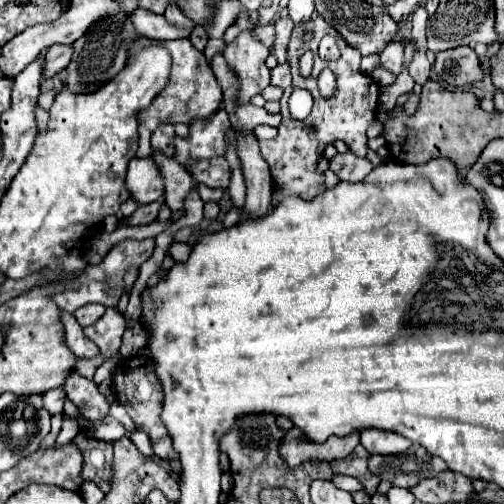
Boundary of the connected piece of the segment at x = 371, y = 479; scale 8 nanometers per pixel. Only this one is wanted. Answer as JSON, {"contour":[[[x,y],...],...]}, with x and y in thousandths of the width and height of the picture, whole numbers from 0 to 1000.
{"contour":[[[708,883],[704,895],[685,907],[685,911],[665,911],[657,915],[657,931],[661,938],[677,938],[677,942],[696,942],[696,946],[708,946],[720,962],[724,962],[724,974],[736,982],[748,974],[748,962],[756,958],[752,946],[744,946],[740,938],[732,938],[728,931],[728,907],[736,899],[728,899],[720,891],[720,883]]]}

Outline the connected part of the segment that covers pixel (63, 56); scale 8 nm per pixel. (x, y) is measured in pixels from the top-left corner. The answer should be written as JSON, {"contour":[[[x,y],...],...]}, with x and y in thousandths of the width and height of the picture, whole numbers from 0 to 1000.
{"contour":[[[101,89],[89,105],[89,133],[85,133],[85,153],[97,157],[109,145],[125,141],[145,109],[145,93],[141,89]]]}

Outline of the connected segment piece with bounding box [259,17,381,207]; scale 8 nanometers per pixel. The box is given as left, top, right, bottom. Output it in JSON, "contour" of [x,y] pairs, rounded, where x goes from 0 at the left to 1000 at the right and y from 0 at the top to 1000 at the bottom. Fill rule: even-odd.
{"contour":[[[625,34],[613,38],[605,46],[589,46],[581,54],[577,77],[569,85],[569,117],[577,129],[577,149],[581,149],[581,169],[577,173],[593,173],[593,177],[609,177],[621,188],[621,220],[609,228],[609,236],[589,240],[577,232],[573,212],[569,212],[569,196],[577,192],[577,173],[565,177],[562,196],[558,196],[558,244],[554,244],[554,268],[534,280],[534,284],[518,284],[514,280],[514,296],[522,315],[530,319],[534,335],[538,335],[538,355],[546,367],[542,379],[542,399],[538,407],[550,411],[550,403],[558,403],[569,387],[589,387],[597,395],[621,395],[629,391],[629,359],[621,359],[621,339],[629,335],[633,315],[641,315],[641,300],[653,284],[677,276],[696,292],[696,304],[724,312],[732,292],[728,292],[728,252],[736,248],[736,240],[744,236],[744,220],[752,212],[752,165],[744,165],[732,149],[716,145],[712,137],[712,121],[716,121],[716,105],[708,97],[700,97],[696,89],[688,89],[688,81],[681,81],[681,73],[665,62],[665,54],[649,50],[649,42],[641,42],[641,34]],[[601,62],[621,62],[625,73],[613,85],[597,81],[597,65]],[[633,69],[661,69],[673,85],[677,97],[677,117],[649,125],[649,133],[657,133],[657,141],[665,141],[669,153],[669,173],[665,173],[665,188],[645,196],[633,181],[629,181],[629,149],[637,145],[637,117],[625,109],[625,129],[621,129],[621,145],[613,157],[601,157],[593,149],[593,113],[613,97],[621,105],[629,105],[629,81]]]}

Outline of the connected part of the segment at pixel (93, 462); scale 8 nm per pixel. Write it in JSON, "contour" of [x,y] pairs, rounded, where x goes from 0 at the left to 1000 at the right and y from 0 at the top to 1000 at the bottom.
{"contour":[[[153,863],[145,875],[153,875],[157,891],[165,895],[165,950],[181,950],[185,958],[196,962],[196,970],[204,978],[212,978],[220,970],[220,923],[224,923],[224,883],[212,875],[188,875],[188,871],[173,871],[169,863]]]}

